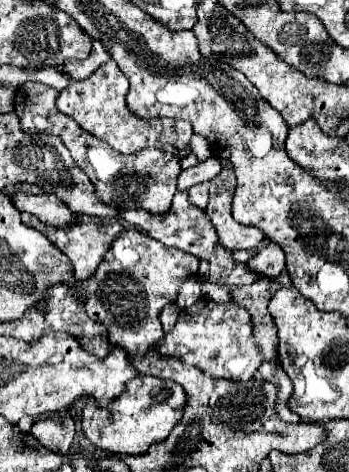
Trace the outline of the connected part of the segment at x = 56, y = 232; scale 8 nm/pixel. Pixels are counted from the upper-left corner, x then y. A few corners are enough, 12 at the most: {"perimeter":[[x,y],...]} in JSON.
{"perimeter":[[36,216],[40,230],[72,260],[74,276],[90,278],[110,250],[120,222],[54,228]]}

